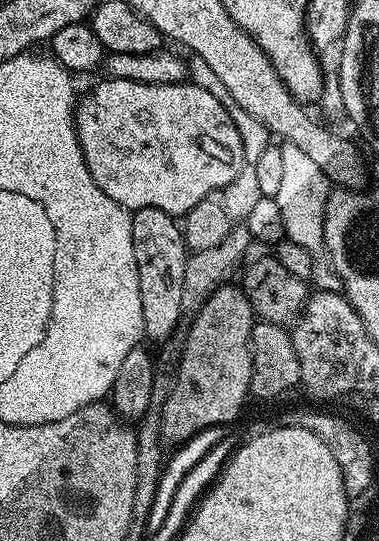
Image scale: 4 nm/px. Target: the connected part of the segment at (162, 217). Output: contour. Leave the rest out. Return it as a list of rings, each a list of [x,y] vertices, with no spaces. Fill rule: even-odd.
[[[156,207],[135,209],[132,213],[132,251],[136,255],[138,264],[138,278],[140,279],[140,311],[144,315],[144,334],[155,343],[166,341],[172,335],[176,323],[180,323],[180,299],[184,292],[184,267],[188,250],[186,240],[182,237],[179,222],[173,216]]]

